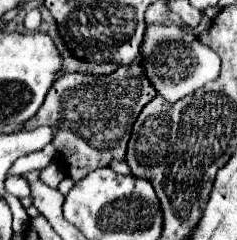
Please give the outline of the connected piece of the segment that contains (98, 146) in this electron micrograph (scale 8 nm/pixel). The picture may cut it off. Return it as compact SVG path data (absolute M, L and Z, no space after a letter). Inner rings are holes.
M137 64L119 66L109 76L91 76L91 74L77 74L77 72L63 74L57 78L57 82L53 82L49 94L45 96L41 110L25 124L25 128L35 130L39 126L53 126L55 130L53 146L57 148L61 158L69 160L69 176L73 180L81 180L95 168L103 168L103 166L109 166L111 160L125 158L125 148L127 148L133 122L137 120L139 112L153 96L155 96L153 86L149 86L149 80L145 78L145 74L141 74L141 66Z

